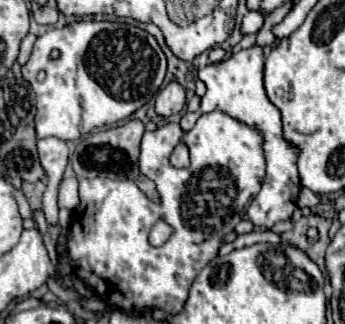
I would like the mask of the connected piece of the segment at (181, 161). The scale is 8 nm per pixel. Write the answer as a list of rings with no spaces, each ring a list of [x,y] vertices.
[[[180,143],[180,145],[174,149],[170,161],[172,161],[172,165],[176,165],[176,167],[188,167],[188,163],[190,163],[190,161],[188,161],[188,149],[184,147],[184,143]]]

